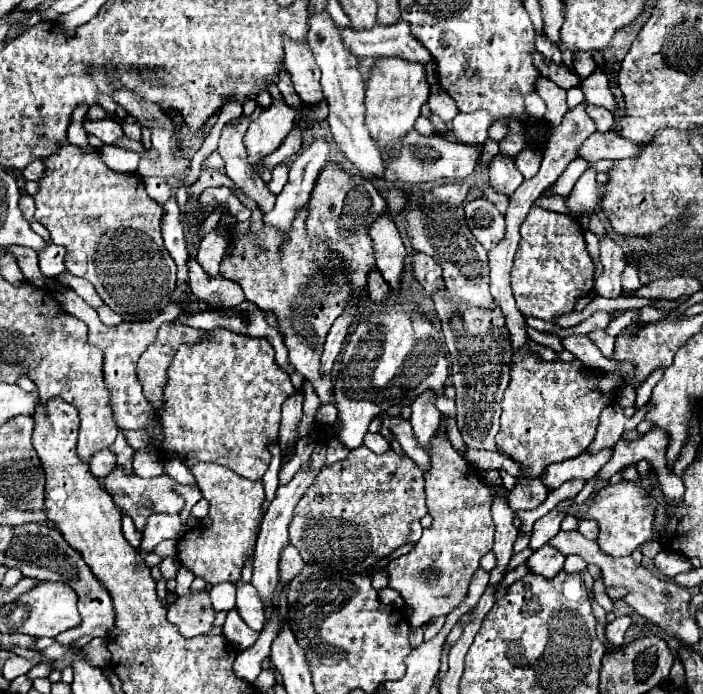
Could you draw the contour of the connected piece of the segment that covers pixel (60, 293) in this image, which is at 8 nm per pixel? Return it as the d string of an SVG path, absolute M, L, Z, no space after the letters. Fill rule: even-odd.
M57 287L57 291L53 295L55 295L55 301L61 305L63 311L67 311L69 315L81 319L89 327L89 343L99 347L105 353L105 363L103 363L105 383L107 383L107 387L111 387L111 407L113 407L113 415L115 415L115 419L119 423L119 429L145 429L149 425L149 421L155 419L155 409L143 397L143 391L141 391L137 375L135 375L135 363L139 361L139 357L147 349L147 345L155 339L157 329L161 327L161 323L175 321L181 315L179 303L167 305L153 319L147 319L147 321L123 321L123 323L111 327L111 325L101 323L99 317L97 317L97 311L93 307L89 307L73 289Z

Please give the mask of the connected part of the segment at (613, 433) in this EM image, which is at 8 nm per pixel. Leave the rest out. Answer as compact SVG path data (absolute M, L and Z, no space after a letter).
M613 403L607 411L603 411L597 435L595 435L595 439L593 439L593 443L591 443L591 447L587 451L597 453L597 451L601 451L605 447L613 447L621 439L623 431L635 429L645 419L647 411L649 411L649 407L641 407L641 409L635 411L633 417L625 417L623 409L617 403Z

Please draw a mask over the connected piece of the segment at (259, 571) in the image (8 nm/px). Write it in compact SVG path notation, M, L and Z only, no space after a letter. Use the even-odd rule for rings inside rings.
M315 445L315 451L311 455L311 467L313 471L299 471L291 483L283 485L277 489L277 495L269 507L269 511L265 513L263 517L263 523L261 523L261 531L259 531L259 537L257 537L257 545L255 545L255 561L253 561L253 587L259 591L261 599L267 601L273 597L273 591L277 587L277 581L279 581L279 555L283 551L283 547L289 545L289 533L287 533L287 527L293 519L293 509L297 505L297 501L301 499L303 491L311 485L313 477L317 475L317 471L325 465L325 455L327 455L327 449L325 445Z

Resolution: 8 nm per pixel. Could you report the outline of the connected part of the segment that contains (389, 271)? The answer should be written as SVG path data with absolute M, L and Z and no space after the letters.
M387 209L379 219L373 221L373 225L367 229L367 235L373 241L377 269L381 271L385 281L391 285L391 289L399 291L401 273L403 273L403 259L405 259L407 251L401 241L397 225L387 215Z

